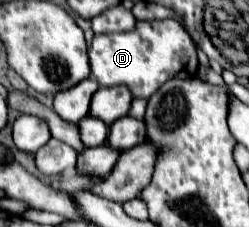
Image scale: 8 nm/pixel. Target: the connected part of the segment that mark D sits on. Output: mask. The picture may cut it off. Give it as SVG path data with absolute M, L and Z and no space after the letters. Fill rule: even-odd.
M177 20L137 22L135 30L121 34L101 34L93 38L89 48L91 76L99 86L127 86L133 98L153 96L167 80L175 76L197 76L199 60L195 44Z

